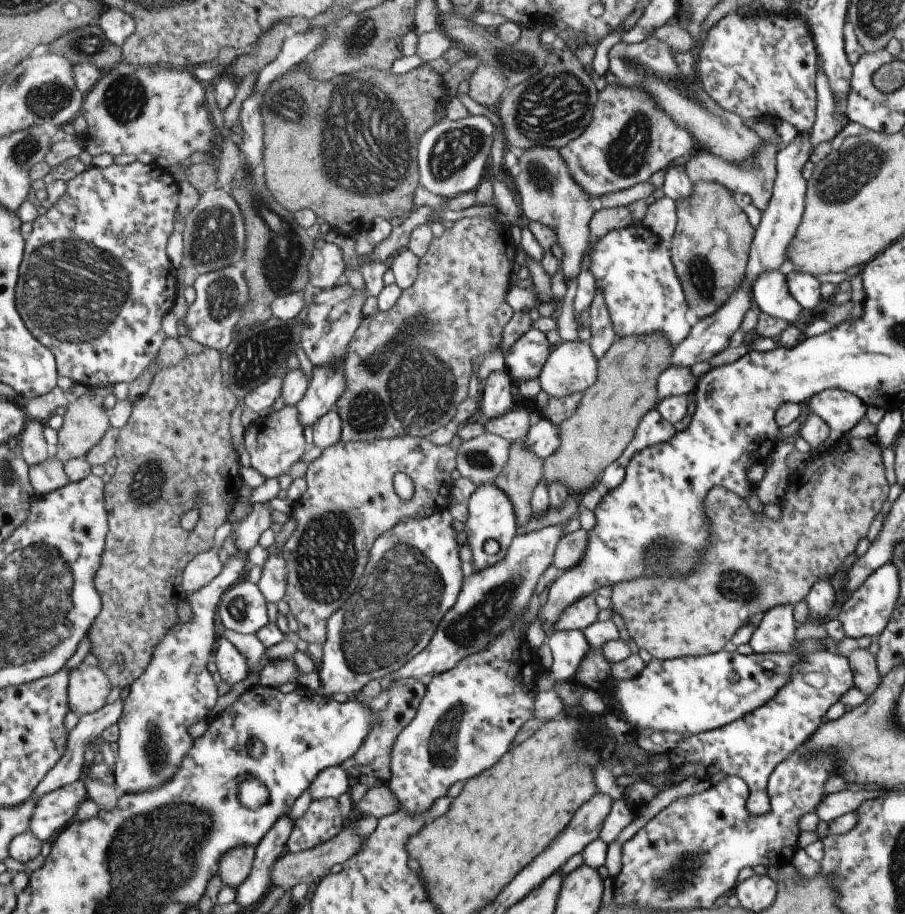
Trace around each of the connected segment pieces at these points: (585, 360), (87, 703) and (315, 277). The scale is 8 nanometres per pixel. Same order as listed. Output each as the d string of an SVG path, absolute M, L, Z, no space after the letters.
M565 341L549 355L539 377L549 397L564 397L591 388L598 369L599 360L589 343Z
M81 662L69 680L70 707L77 716L97 712L107 704L112 682L101 667Z
M316 239L309 267L309 284L318 290L335 288L344 281L345 258L337 244Z

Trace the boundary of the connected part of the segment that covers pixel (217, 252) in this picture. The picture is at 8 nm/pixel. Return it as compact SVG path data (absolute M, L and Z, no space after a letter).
M227 188L211 189L202 194L195 209L191 210L185 220L183 232L183 257L176 270L179 283L193 286L198 276L218 271L237 264L248 246L248 228L243 210Z

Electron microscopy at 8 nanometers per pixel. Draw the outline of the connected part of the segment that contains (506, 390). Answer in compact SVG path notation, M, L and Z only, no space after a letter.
M505 369L490 373L482 390L482 399L479 409L482 412L482 421L501 416L515 406L513 385L509 372Z

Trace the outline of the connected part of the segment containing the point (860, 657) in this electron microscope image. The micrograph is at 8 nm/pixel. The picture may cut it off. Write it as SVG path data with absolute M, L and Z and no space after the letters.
M855 649L847 657L852 672L852 686L859 692L870 695L880 683L875 657L867 649Z

